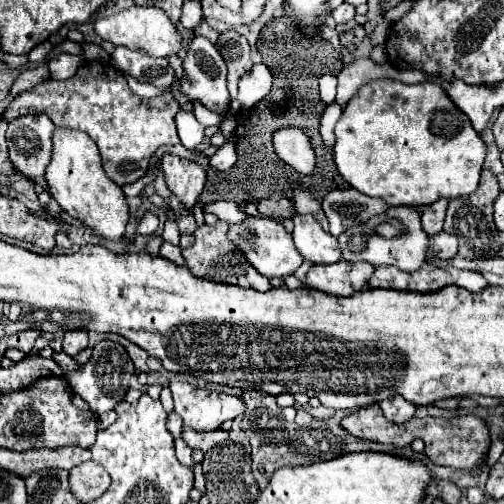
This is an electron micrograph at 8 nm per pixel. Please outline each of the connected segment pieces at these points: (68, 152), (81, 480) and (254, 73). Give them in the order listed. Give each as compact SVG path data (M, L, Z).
M56 128L54 132L54 154L50 166L46 168L46 180L50 194L56 198L60 208L70 216L78 218L94 236L104 240L120 240L124 238L126 224L130 220L130 210L122 188L110 178L106 178L100 154L96 144L88 134L76 130L62 130Z
M94 460L74 466L74 470L70 470L68 480L70 480L72 494L82 502L90 502L102 496L110 486L110 476Z
M254 64L246 76L240 78L238 96L232 100L232 110L248 110L256 106L272 88L272 74L264 64Z

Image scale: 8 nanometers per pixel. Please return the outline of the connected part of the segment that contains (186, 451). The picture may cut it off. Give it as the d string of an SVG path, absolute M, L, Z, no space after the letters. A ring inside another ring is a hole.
M176 438L174 442L176 442L176 458L178 458L184 466L194 468L196 462L194 462L194 458L192 458L192 448L188 448L182 438Z

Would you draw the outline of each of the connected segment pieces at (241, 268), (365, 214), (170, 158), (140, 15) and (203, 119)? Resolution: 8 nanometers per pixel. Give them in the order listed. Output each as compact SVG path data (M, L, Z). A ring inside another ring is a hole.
M218 222L216 226L200 226L194 232L196 242L190 248L182 250L182 256L186 260L186 266L190 268L192 274L200 276L200 278L208 278L214 282L224 282L224 284L238 284L238 286L246 286L246 288L254 288L260 292L270 290L270 280L262 274L258 274L248 262L246 258L234 250L234 246L230 246L228 238L226 238L226 230L228 230L228 222Z
M346 188L330 190L322 200L322 210L330 222L330 234L340 236L350 226L384 214L388 210L388 204L382 198L370 198L354 188Z
M168 152L162 156L160 168L166 176L168 188L176 196L180 196L184 206L192 208L198 202L198 196L204 188L206 170L200 164L192 162L192 160L186 160L186 158L168 154Z
M132 6L108 18L100 18L94 22L94 30L102 40L108 40L116 46L126 46L130 50L144 52L148 56L174 56L184 48L184 38L178 28L170 22L170 18L158 6Z
M192 101L194 106L193 112L197 118L197 120L205 127L208 126L219 126L220 122L222 122L222 116L220 114L216 114L212 112L204 105L199 103L198 101Z

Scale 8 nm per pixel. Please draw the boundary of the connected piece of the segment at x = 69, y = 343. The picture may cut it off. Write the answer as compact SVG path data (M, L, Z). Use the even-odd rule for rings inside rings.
M70 330L70 332L64 334L62 350L64 350L68 356L78 354L78 352L84 350L86 346L88 346L88 334L86 334L86 330Z

